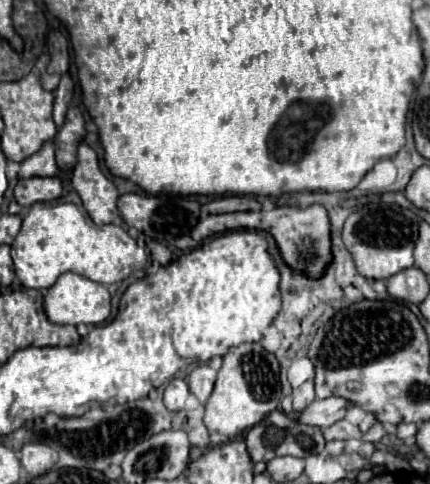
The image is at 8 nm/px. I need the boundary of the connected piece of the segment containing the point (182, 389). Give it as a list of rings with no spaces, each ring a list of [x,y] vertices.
[[[174,378],[174,380],[166,386],[166,390],[164,390],[164,406],[166,406],[168,410],[172,410],[172,412],[182,410],[188,394],[190,394],[190,390],[188,390],[186,380]]]

